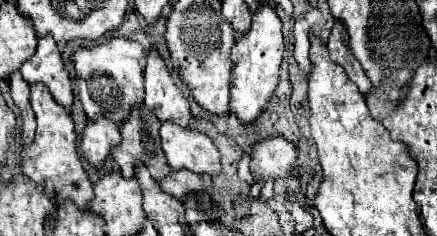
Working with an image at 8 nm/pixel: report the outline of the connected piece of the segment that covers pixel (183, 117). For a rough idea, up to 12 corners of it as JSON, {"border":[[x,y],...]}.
{"border":[[152,49],[144,105],[160,123],[188,127],[192,113]]}

